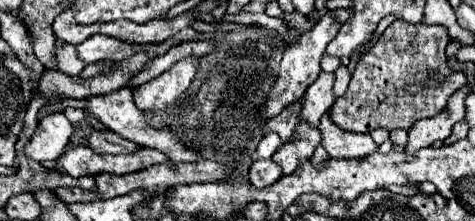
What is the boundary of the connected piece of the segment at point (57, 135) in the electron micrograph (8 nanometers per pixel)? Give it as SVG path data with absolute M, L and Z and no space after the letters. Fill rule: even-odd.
M62 112L48 114L40 120L34 136L24 148L24 156L36 162L54 162L70 144L72 124Z

